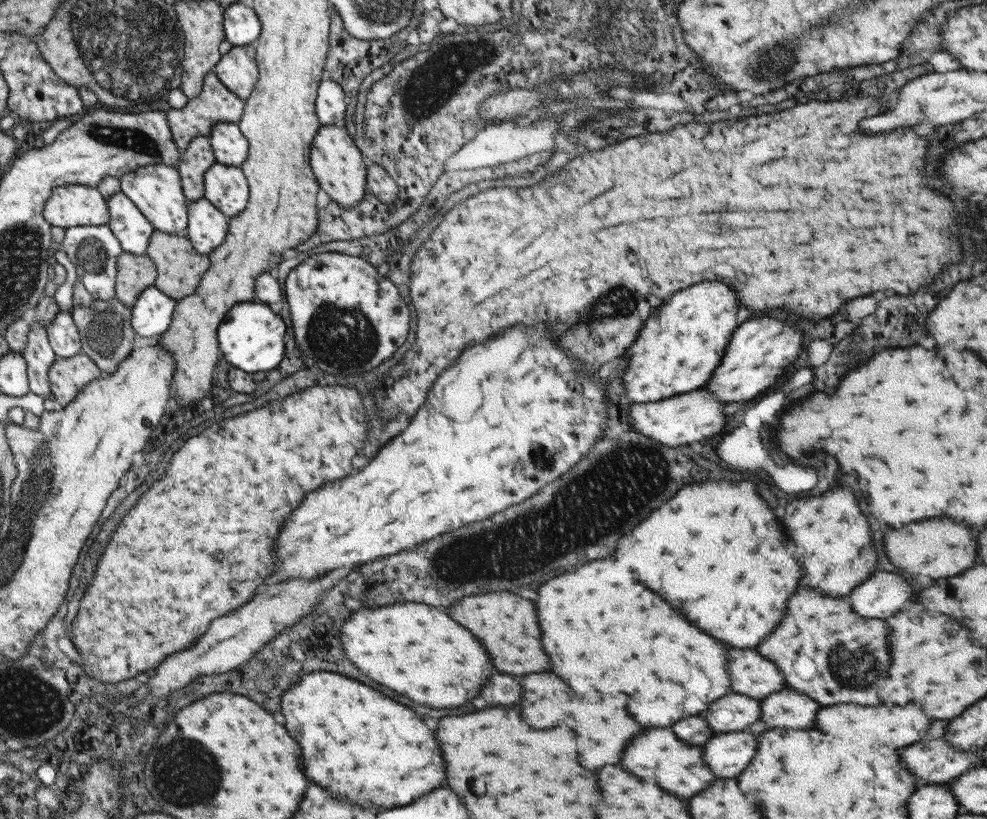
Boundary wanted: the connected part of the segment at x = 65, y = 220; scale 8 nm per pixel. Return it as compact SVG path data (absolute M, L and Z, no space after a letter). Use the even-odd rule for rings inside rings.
M72 184L52 190L43 217L52 226L72 228L80 225L107 225L110 220L106 197L92 186Z

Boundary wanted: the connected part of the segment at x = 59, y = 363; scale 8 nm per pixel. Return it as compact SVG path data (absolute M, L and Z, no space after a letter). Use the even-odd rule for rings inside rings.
M82 352L70 358L58 357L48 370L51 393L63 407L78 396L81 388L100 377L96 363Z

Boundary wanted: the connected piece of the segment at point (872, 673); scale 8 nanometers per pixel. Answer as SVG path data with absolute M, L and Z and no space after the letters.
M798 588L794 598L788 600L788 618L755 648L778 665L787 689L816 699L822 707L840 703L878 704L878 690L886 684L892 666L888 634L886 619L858 615L847 596L832 597L820 589Z

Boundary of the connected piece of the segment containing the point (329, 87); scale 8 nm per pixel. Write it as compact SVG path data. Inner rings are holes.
M334 80L320 82L316 97L316 114L321 125L342 126L346 116L346 95Z

